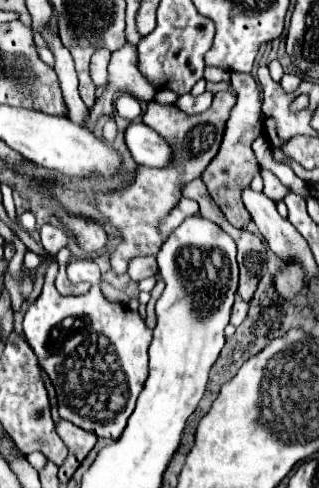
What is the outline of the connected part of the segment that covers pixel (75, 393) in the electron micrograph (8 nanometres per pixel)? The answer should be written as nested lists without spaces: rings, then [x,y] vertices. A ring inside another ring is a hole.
[[[45,224],[39,236],[53,264],[47,268],[41,296],[25,314],[25,338],[57,390],[59,416],[95,436],[117,440],[147,380],[147,350],[153,331],[145,326],[139,312],[109,302],[101,290],[89,290],[83,296],[61,296],[55,288],[55,270],[59,270],[55,254],[69,244],[69,236],[63,228],[51,224]]]

